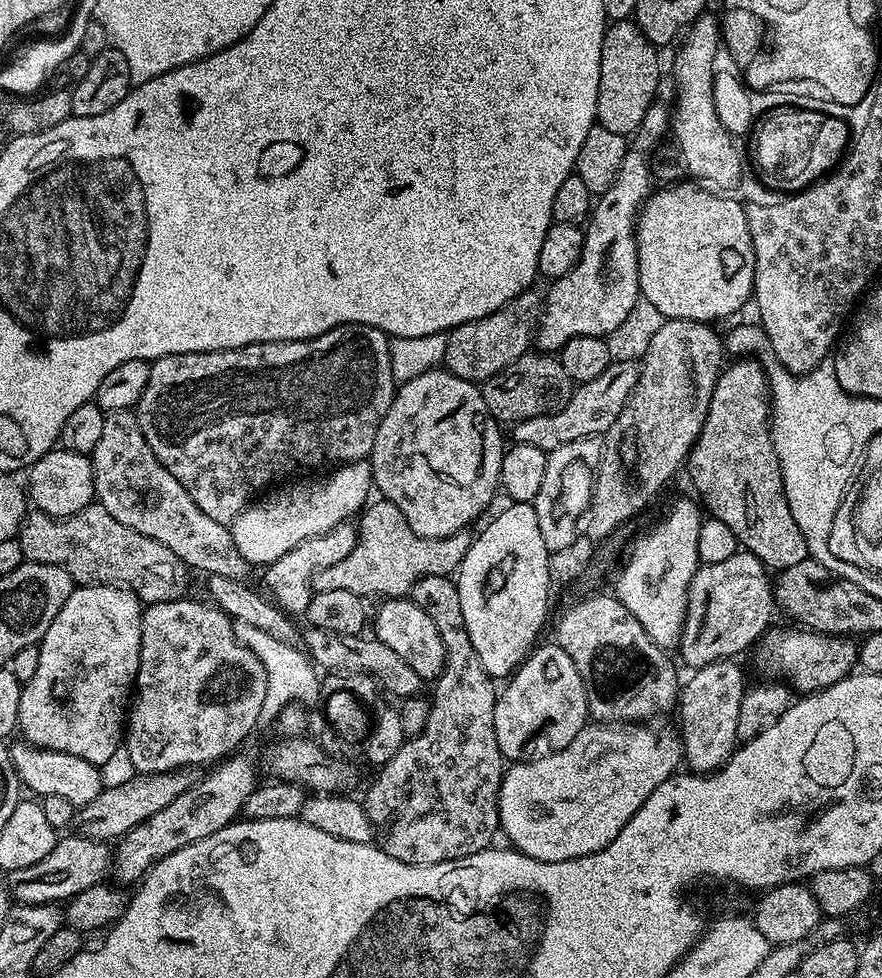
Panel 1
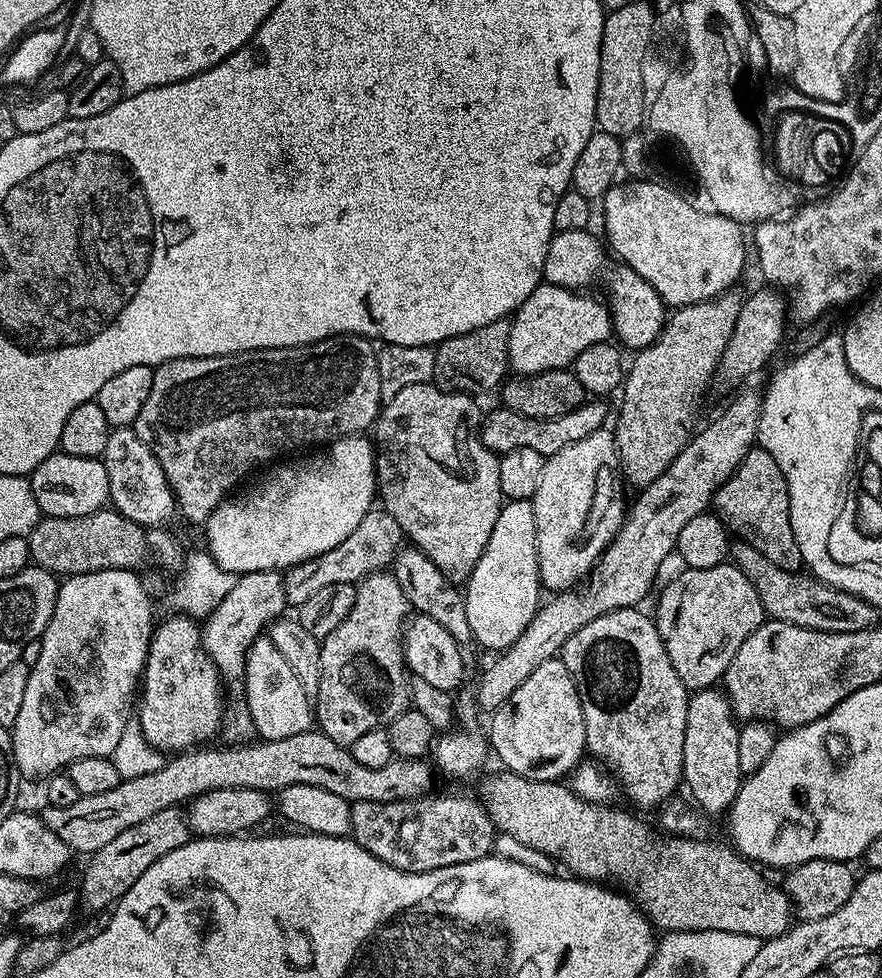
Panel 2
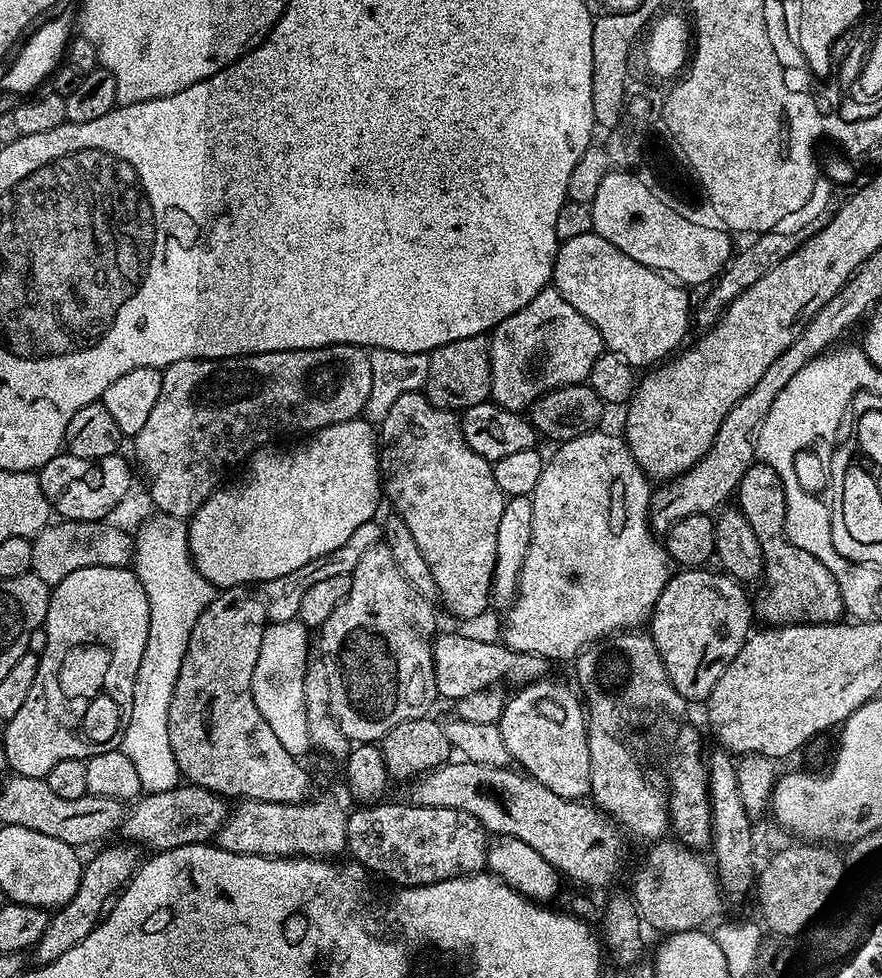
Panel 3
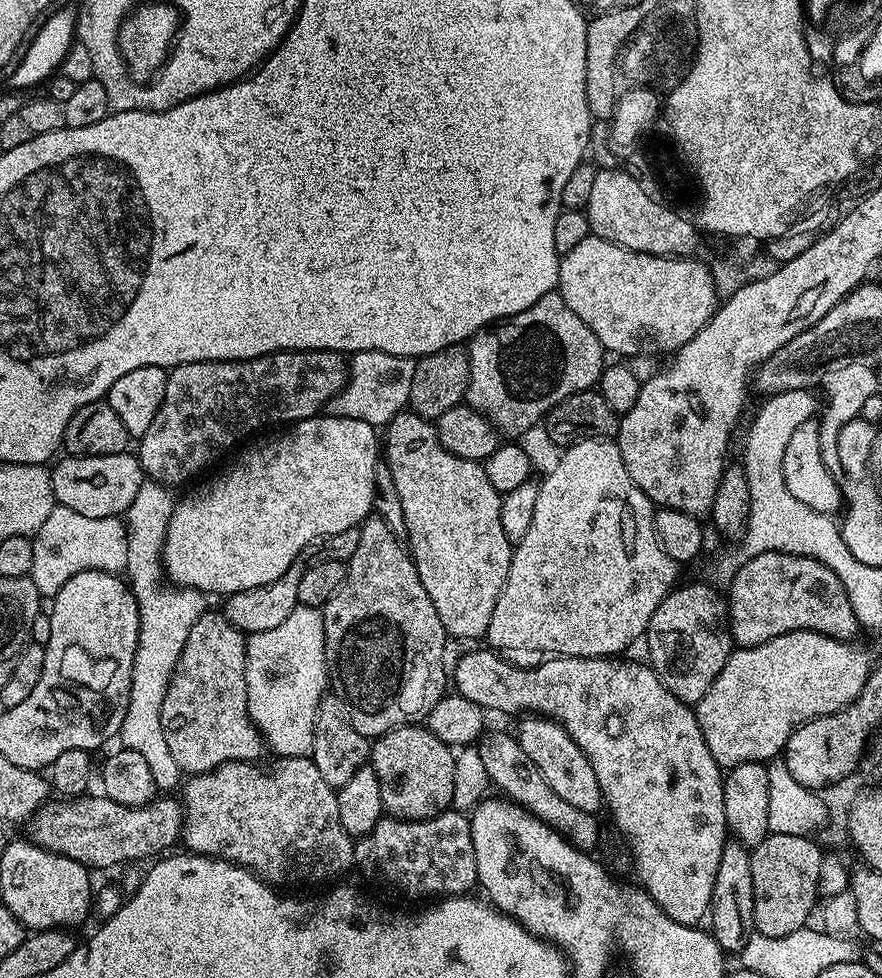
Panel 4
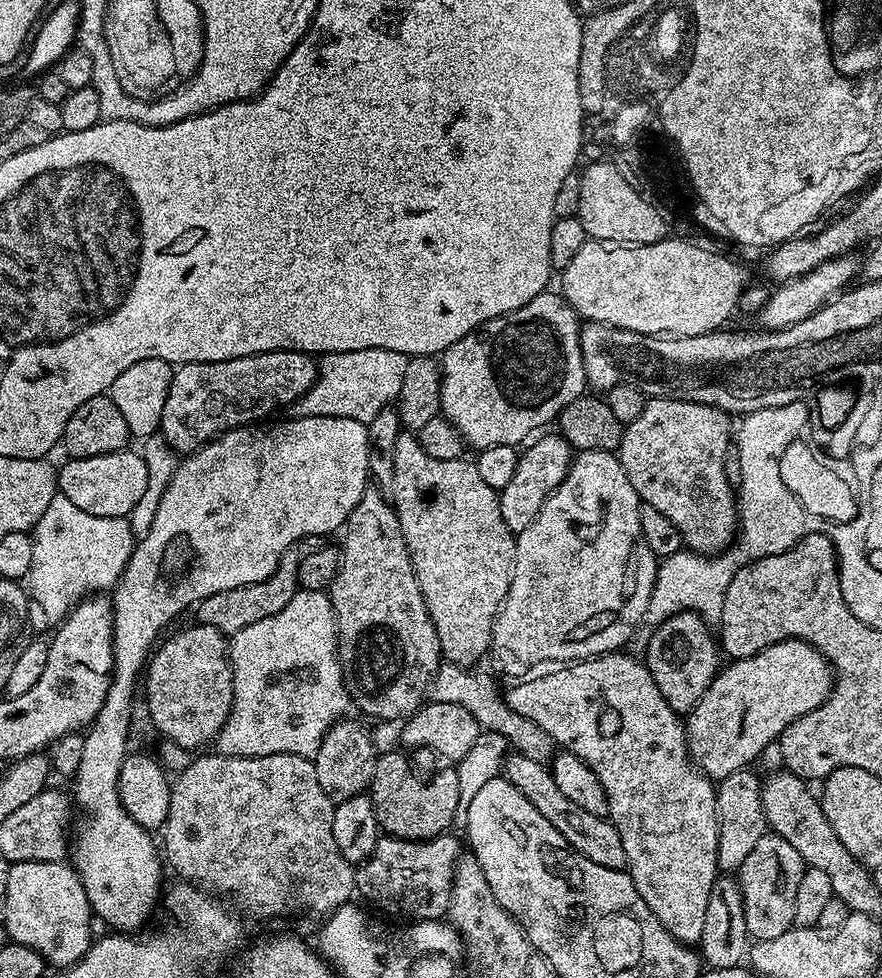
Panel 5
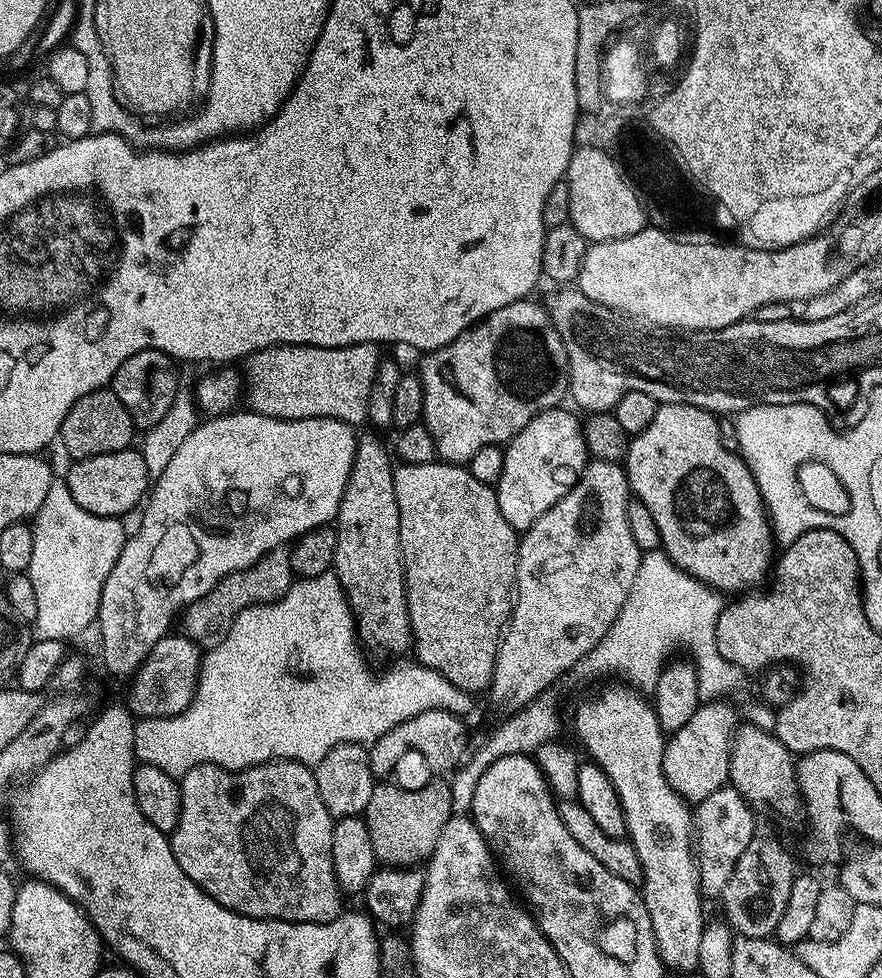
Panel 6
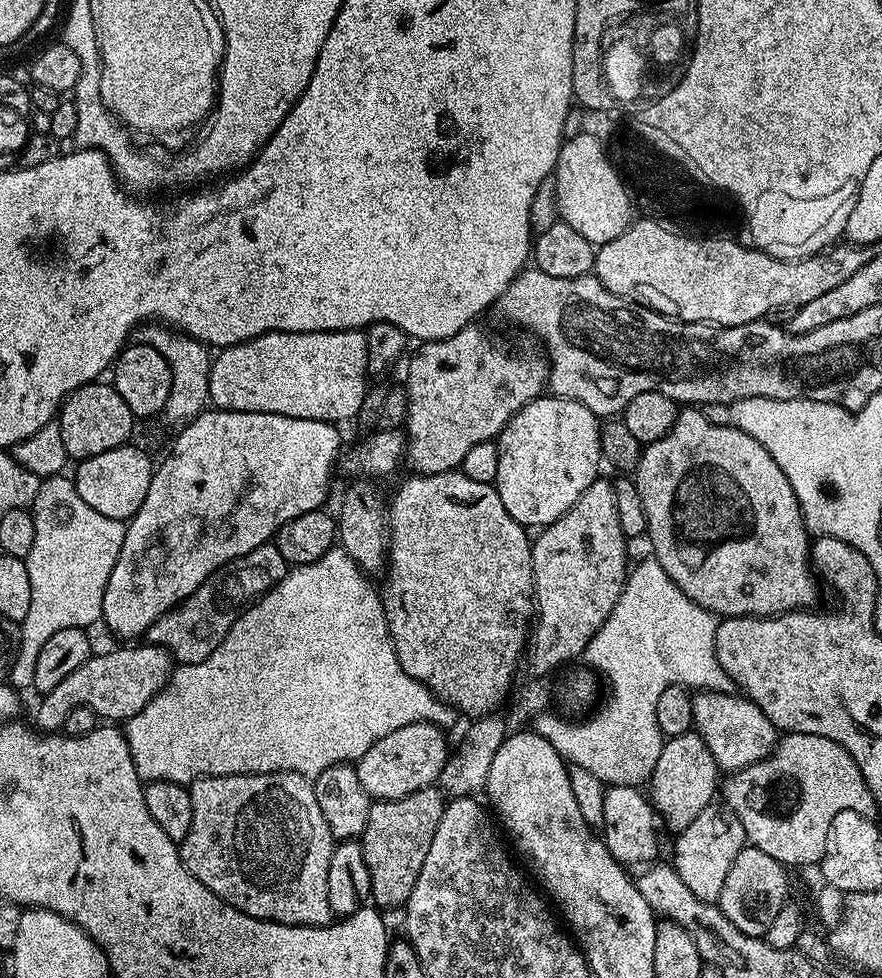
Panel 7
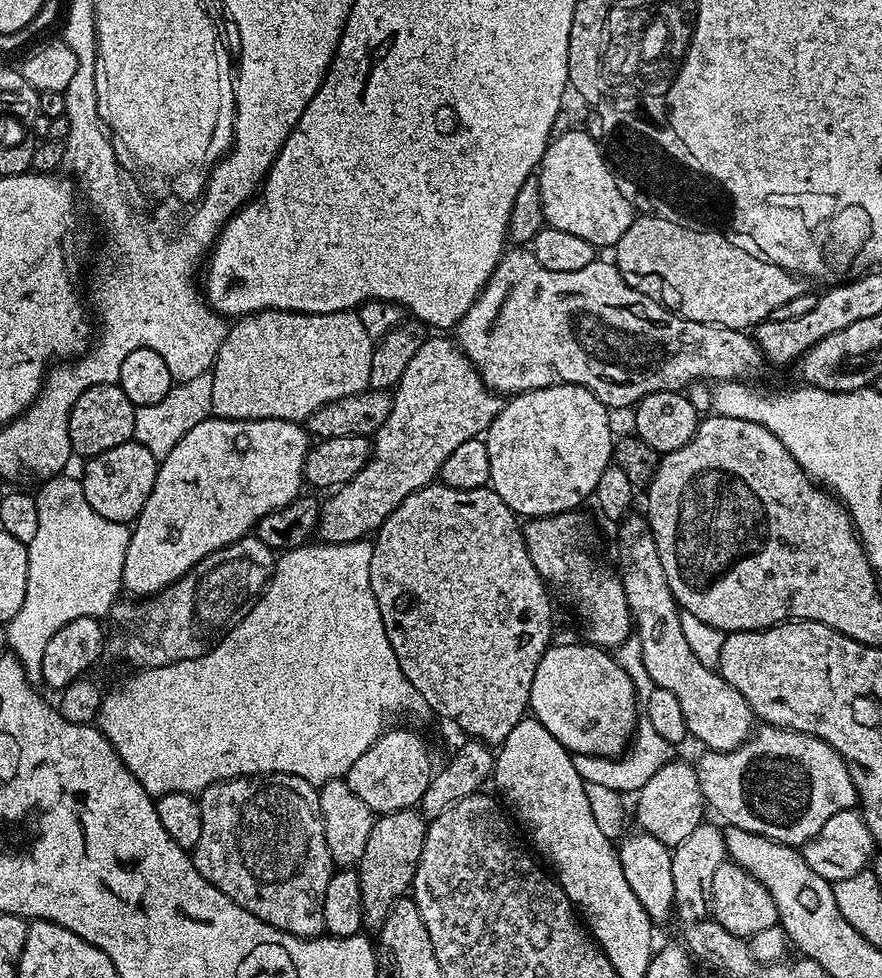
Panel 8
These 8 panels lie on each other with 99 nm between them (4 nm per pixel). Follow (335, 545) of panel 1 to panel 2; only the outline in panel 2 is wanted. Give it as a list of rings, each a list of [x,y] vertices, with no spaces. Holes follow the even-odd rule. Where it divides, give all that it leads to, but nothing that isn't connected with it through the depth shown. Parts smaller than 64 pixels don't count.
[[[279,571],[245,572],[237,579],[234,590],[230,590],[230,594],[226,594],[226,598],[222,598],[220,605],[203,621],[200,633],[204,653],[219,670],[221,681],[243,681],[250,646],[255,640],[261,639],[262,633],[273,620],[285,615],[284,608],[288,607],[284,577]]]

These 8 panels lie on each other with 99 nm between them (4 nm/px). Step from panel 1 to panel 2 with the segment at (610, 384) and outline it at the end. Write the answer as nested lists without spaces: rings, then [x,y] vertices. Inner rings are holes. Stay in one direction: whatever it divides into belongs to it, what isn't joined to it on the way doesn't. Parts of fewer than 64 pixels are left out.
[[[588,398],[583,404],[579,404],[570,414],[562,414],[558,418],[526,418],[526,414],[518,414],[514,410],[503,406],[497,406],[492,413],[483,417],[480,425],[480,437],[490,451],[503,454],[510,450],[538,450],[538,454],[544,457],[558,454],[558,450],[566,450],[574,442],[582,442],[590,434],[594,434],[600,428],[605,427],[604,419],[608,416],[608,408],[603,399]]]

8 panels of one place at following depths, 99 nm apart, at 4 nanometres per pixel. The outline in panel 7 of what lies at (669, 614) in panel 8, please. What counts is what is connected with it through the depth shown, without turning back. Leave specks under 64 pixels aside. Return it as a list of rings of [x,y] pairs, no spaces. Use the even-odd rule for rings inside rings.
[[[711,690],[712,692],[696,692],[692,697],[692,722],[696,735],[701,736],[714,754],[717,769],[731,774],[750,766],[759,760],[765,760],[776,747],[778,729],[772,725],[770,718],[743,694],[735,694],[728,690]]]

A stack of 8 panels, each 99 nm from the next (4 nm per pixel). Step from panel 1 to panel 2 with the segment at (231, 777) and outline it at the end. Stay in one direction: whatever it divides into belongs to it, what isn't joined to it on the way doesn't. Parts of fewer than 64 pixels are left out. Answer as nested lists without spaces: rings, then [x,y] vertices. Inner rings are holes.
[[[179,807],[158,810],[158,814],[146,818],[146,822],[138,822],[138,826],[130,826],[130,830],[122,830],[118,838],[106,842],[102,850],[91,853],[87,857],[88,865],[84,868],[84,877],[78,887],[78,904],[88,912],[100,912],[111,909],[150,870],[150,866],[158,858],[170,854],[170,850],[178,850],[178,846],[187,844],[190,829],[185,813]]]

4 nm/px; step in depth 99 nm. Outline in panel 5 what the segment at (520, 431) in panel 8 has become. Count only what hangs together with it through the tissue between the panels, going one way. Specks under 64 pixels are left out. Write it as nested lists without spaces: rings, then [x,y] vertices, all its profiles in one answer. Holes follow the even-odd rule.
[[[553,434],[535,440],[533,439],[520,452],[518,470],[514,470],[514,478],[510,478],[510,486],[499,489],[502,518],[506,518],[506,526],[514,534],[526,530],[526,526],[534,522],[538,510],[548,501],[549,494],[566,478],[568,467],[572,464],[574,449],[564,441],[563,436]]]

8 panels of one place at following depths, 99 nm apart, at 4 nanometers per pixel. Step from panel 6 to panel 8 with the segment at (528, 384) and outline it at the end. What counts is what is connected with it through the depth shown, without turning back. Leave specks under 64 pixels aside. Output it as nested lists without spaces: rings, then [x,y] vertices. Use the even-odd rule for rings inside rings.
[[[432,334],[421,342],[418,352],[410,359],[400,381],[394,387],[390,416],[386,418],[386,422],[382,422],[371,441],[372,455],[368,457],[366,466],[362,466],[362,470],[358,470],[358,474],[354,474],[350,482],[335,489],[328,501],[325,499],[321,503],[316,532],[323,543],[349,544],[371,537],[406,497],[439,477],[446,458],[450,458],[450,454],[454,454],[454,450],[458,450],[462,442],[483,437],[499,414],[501,397],[484,385],[480,371],[469,362],[455,339],[448,337],[447,340],[444,336],[447,335]]]

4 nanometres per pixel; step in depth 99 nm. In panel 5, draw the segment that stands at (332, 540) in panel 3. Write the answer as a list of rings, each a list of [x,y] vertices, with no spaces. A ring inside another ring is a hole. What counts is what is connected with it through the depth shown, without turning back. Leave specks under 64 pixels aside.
[[[296,416],[295,418],[291,419],[292,420],[280,420],[277,422],[277,424],[268,424],[272,422],[257,422],[251,426],[235,428],[234,430],[230,430],[229,432],[224,432],[222,435],[219,436],[219,438],[212,440],[209,444],[203,444],[203,446],[200,447],[200,449],[196,452],[187,453],[187,455],[185,455],[183,459],[181,459],[179,463],[177,463],[176,469],[174,470],[174,474],[170,478],[170,482],[168,483],[168,485],[166,486],[166,490],[162,494],[162,500],[158,502],[158,510],[154,513],[154,522],[150,522],[150,530],[147,532],[146,535],[139,537],[139,539],[135,541],[132,553],[130,554],[130,558],[128,559],[128,565],[125,567],[124,570],[124,575],[120,577],[120,580],[116,584],[115,588],[111,589],[110,599],[112,602],[112,689],[109,690],[106,694],[106,702],[102,702],[102,710],[98,712],[95,720],[92,721],[90,727],[87,729],[86,735],[84,736],[84,753],[82,754],[82,764],[78,766],[78,770],[76,771],[75,777],[71,781],[71,784],[73,784],[72,788],[70,787],[70,792],[71,795],[74,797],[75,807],[77,804],[77,806],[80,807],[81,810],[84,811],[86,815],[88,815],[88,817],[85,818],[84,825],[81,826],[80,833],[78,833],[76,836],[76,844],[74,840],[74,847],[71,849],[70,852],[70,860],[75,867],[77,874],[80,875],[80,881],[84,883],[84,889],[86,890],[86,894],[88,895],[88,901],[90,902],[90,906],[92,907],[95,919],[97,921],[105,920],[105,922],[108,923],[110,927],[112,927],[109,929],[115,930],[117,933],[132,934],[135,933],[137,930],[140,930],[136,928],[142,927],[143,924],[151,918],[152,911],[154,911],[156,908],[156,899],[158,899],[159,896],[161,899],[162,896],[162,888],[160,892],[160,864],[162,868],[162,856],[161,853],[158,851],[157,841],[156,844],[154,841],[152,841],[153,833],[149,831],[149,829],[144,828],[138,822],[134,822],[134,818],[130,818],[130,814],[126,814],[126,810],[124,809],[124,807],[122,806],[122,802],[118,798],[118,774],[122,770],[122,762],[124,761],[125,756],[129,755],[130,752],[130,747],[128,748],[128,736],[131,737],[133,735],[132,710],[134,707],[134,701],[132,701],[132,699],[134,699],[135,696],[138,696],[138,680],[136,684],[136,675],[138,675],[139,672],[141,675],[141,672],[145,669],[146,663],[149,661],[150,658],[150,653],[153,651],[154,645],[157,643],[156,638],[159,636],[160,631],[162,631],[163,628],[166,627],[167,624],[170,623],[171,620],[179,614],[179,612],[186,611],[188,607],[189,611],[189,609],[191,609],[193,606],[199,604],[201,600],[210,598],[210,594],[218,594],[222,590],[234,590],[234,586],[250,586],[254,582],[262,582],[262,578],[270,578],[270,574],[274,574],[274,570],[278,566],[278,562],[282,558],[282,554],[286,554],[286,550],[288,548],[299,545],[301,543],[299,540],[304,540],[307,538],[307,536],[324,536],[327,534],[327,532],[334,531],[335,528],[337,528],[337,530],[343,529],[348,520],[348,515],[351,513],[352,510],[354,510],[356,506],[358,506],[359,499],[362,498],[365,489],[369,487],[370,473],[368,471],[368,430],[365,424],[363,424],[362,422],[354,422],[354,418],[334,418],[333,416]]]

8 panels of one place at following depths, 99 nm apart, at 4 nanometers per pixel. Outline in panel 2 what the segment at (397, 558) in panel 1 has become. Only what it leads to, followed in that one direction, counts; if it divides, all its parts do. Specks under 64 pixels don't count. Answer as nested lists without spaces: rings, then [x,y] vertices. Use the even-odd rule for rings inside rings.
[[[373,507],[372,511],[366,514],[366,518],[358,522],[358,530],[354,530],[354,534],[346,538],[346,542],[338,542],[334,550],[326,550],[326,554],[303,560],[301,564],[296,564],[283,573],[284,593],[289,605],[299,606],[325,586],[358,585],[367,576],[383,573],[391,565],[405,540],[405,534],[396,519],[389,512],[385,512],[383,507]]]

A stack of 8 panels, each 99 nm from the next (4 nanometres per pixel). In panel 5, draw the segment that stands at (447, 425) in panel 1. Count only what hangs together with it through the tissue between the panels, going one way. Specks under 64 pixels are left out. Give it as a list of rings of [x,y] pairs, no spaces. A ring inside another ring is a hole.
[[[404,430],[401,431],[398,442],[394,442],[394,490],[390,500],[395,507],[398,522],[401,523],[402,534],[405,536],[405,544],[408,547],[409,556],[413,562],[413,569],[416,571],[418,586],[421,587],[426,610],[429,611],[434,629],[437,630],[443,659],[449,664],[475,665],[472,663],[475,660],[482,659],[487,652],[489,654],[492,648],[492,629],[495,626],[501,605],[508,593],[508,587],[512,581],[512,563],[516,557],[516,536],[506,526],[506,518],[502,518],[499,491],[486,486],[486,481],[482,478],[482,474],[478,474],[475,463],[471,459],[439,460],[438,458],[430,458],[430,454],[426,454],[426,450],[422,450],[419,439],[413,433]]]

